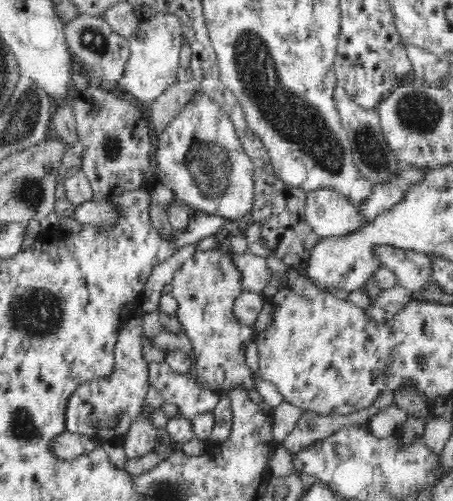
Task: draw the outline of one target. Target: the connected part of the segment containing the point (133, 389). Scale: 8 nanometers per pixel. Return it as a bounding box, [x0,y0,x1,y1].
[63,315,149,440]

